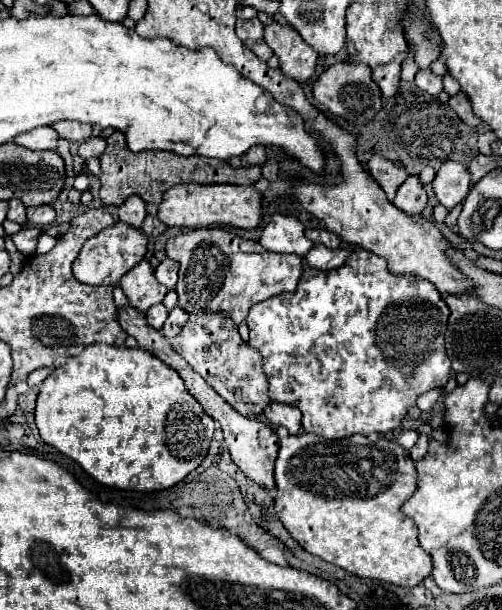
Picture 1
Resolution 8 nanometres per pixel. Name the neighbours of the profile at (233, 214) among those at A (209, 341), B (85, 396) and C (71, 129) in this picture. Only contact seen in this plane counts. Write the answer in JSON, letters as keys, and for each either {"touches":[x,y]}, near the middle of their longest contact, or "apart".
{"A":"apart","B":"apart","C":"apart"}

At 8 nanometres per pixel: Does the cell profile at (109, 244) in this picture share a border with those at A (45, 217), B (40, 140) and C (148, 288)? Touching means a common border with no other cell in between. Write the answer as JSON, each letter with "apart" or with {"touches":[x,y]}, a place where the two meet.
{"A":"apart","B":"apart","C":{"touches":[129,270]}}

